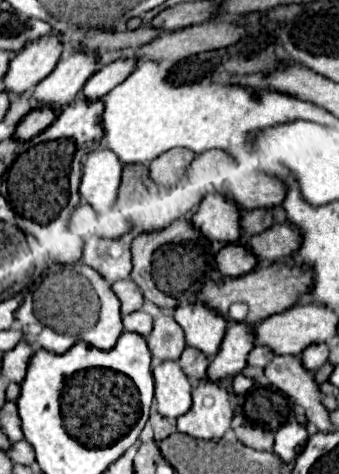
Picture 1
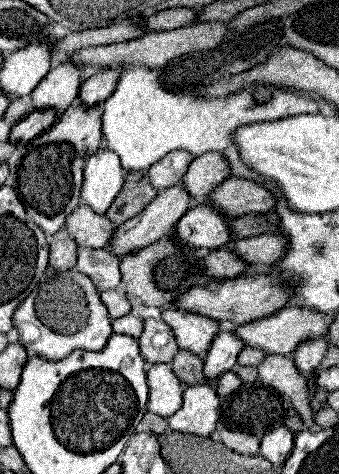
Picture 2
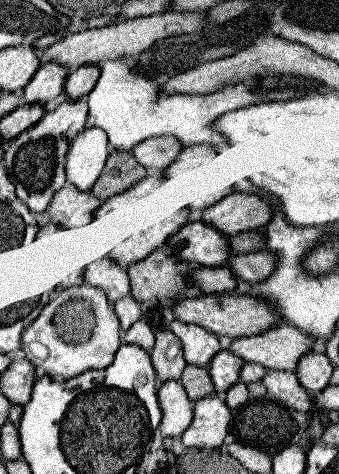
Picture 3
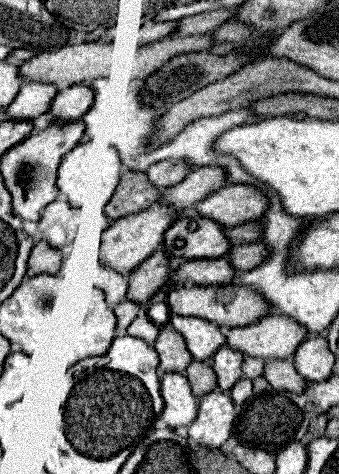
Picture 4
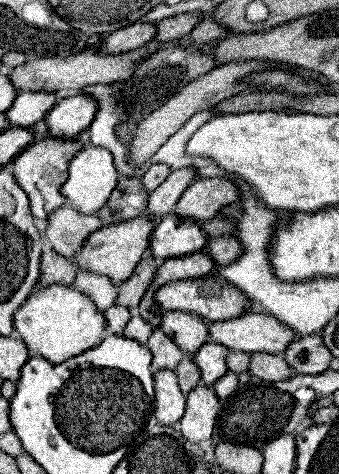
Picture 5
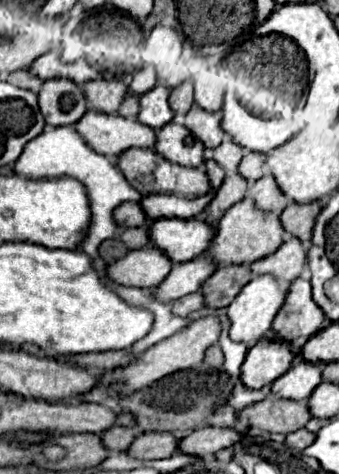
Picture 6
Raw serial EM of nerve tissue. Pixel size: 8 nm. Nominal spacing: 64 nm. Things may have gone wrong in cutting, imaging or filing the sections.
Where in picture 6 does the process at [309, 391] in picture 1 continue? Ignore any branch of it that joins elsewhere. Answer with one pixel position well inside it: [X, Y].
[104, 96]

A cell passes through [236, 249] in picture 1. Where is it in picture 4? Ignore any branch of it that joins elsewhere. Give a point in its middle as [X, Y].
[208, 272]

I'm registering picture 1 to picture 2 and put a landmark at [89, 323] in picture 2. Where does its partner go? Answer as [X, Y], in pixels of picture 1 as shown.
[95, 320]

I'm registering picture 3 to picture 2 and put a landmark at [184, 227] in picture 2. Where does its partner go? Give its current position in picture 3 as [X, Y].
[191, 236]

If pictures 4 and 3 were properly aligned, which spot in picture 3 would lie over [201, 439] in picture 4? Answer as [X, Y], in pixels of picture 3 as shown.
[195, 444]

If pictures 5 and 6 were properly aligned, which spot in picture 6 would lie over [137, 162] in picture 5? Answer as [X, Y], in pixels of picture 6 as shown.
[201, 324]

